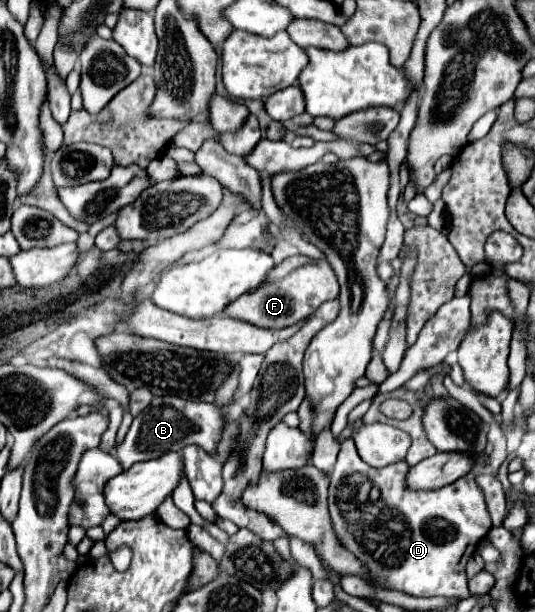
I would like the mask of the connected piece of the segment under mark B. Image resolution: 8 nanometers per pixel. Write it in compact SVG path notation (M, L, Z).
M178 395L154 397L152 403L138 417L134 417L134 423L130 425L124 443L116 445L116 457L124 469L130 469L134 463L158 459L164 453L182 451L182 443L196 443L212 455L214 447L220 441L220 435L222 411L218 411L214 403L178 399Z

